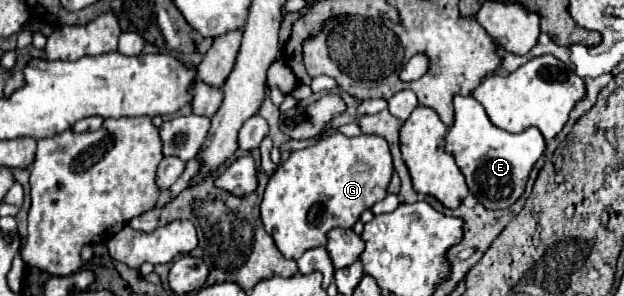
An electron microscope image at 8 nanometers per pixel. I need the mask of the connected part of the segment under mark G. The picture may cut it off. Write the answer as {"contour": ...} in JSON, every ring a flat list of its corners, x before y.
{"contour":[[341,133,325,139,325,145,313,145,291,153,291,157,277,167,271,175,265,197,261,203,261,221,265,231,273,237,279,251,289,259,299,259,307,249,323,247,327,243,327,231,333,227,353,227,365,209,371,209,377,201,385,199,387,185,391,181,393,161,387,141,377,135,345,137]]}

